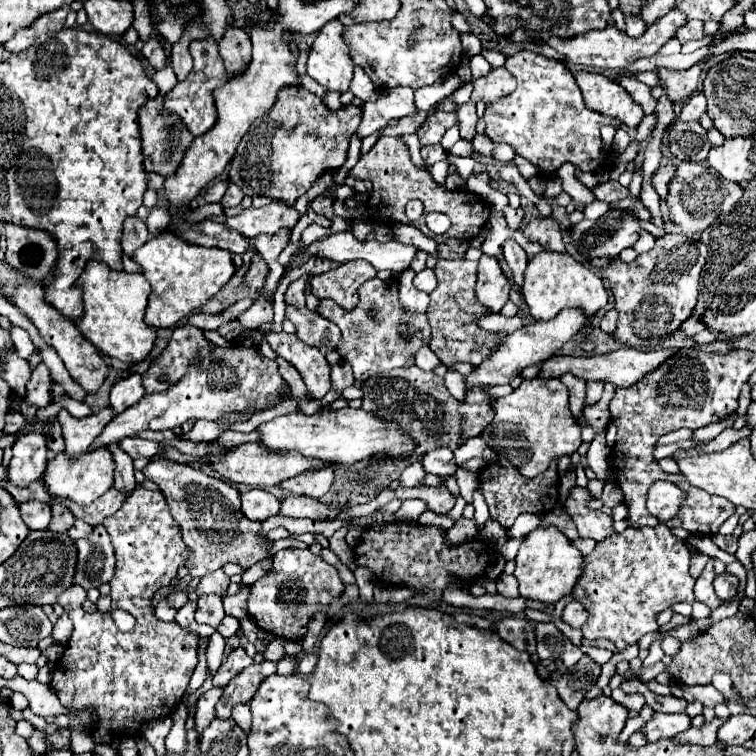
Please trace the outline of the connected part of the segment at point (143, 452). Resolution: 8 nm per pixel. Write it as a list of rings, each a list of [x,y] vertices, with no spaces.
[[[122,439],[120,441],[122,449],[126,449],[126,453],[130,453],[132,459],[138,459],[138,457],[152,457],[160,451],[164,451],[168,445],[164,443],[158,443],[158,441],[144,441],[144,439]]]

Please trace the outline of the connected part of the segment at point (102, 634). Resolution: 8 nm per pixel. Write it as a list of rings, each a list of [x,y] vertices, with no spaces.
[[[142,487],[134,489],[132,495],[126,499],[126,503],[118,509],[118,513],[104,519],[104,527],[112,539],[114,553],[116,553],[116,571],[110,581],[112,609],[122,607],[122,609],[130,611],[136,617],[136,627],[128,633],[118,631],[118,627],[112,623],[110,613],[84,611],[82,605],[86,600],[86,590],[83,587],[78,587],[78,585],[74,585],[72,589],[68,587],[66,591],[62,591],[58,595],[58,603],[64,607],[64,613],[70,617],[74,631],[72,631],[72,637],[66,645],[66,651],[64,651],[58,667],[54,669],[52,683],[50,683],[50,687],[60,697],[62,705],[70,711],[69,718],[72,725],[82,726],[76,713],[80,713],[86,707],[94,708],[89,733],[96,745],[112,743],[114,737],[122,735],[128,721],[134,721],[140,725],[140,723],[170,715],[172,709],[184,697],[184,691],[188,687],[192,671],[198,663],[198,645],[200,645],[200,637],[196,633],[182,629],[176,621],[172,621],[172,623],[160,621],[154,615],[154,607],[150,603],[152,595],[160,587],[170,585],[170,581],[176,577],[178,569],[184,567],[190,557],[190,549],[186,549],[186,543],[182,541],[182,529],[172,519],[164,493],[148,491]]]

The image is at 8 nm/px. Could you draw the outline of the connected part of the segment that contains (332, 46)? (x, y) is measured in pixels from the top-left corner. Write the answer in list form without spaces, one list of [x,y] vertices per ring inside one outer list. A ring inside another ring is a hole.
[[[338,19],[326,23],[316,35],[306,63],[308,75],[326,89],[348,91],[354,61],[350,45],[344,39],[344,27]]]

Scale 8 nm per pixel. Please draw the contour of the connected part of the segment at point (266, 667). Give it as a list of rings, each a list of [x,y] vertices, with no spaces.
[[[262,661],[262,663],[252,663],[250,667],[242,669],[234,681],[226,685],[226,693],[216,705],[216,715],[218,717],[230,717],[230,709],[234,703],[248,703],[250,697],[254,697],[258,685],[276,673],[276,663],[274,661]]]

